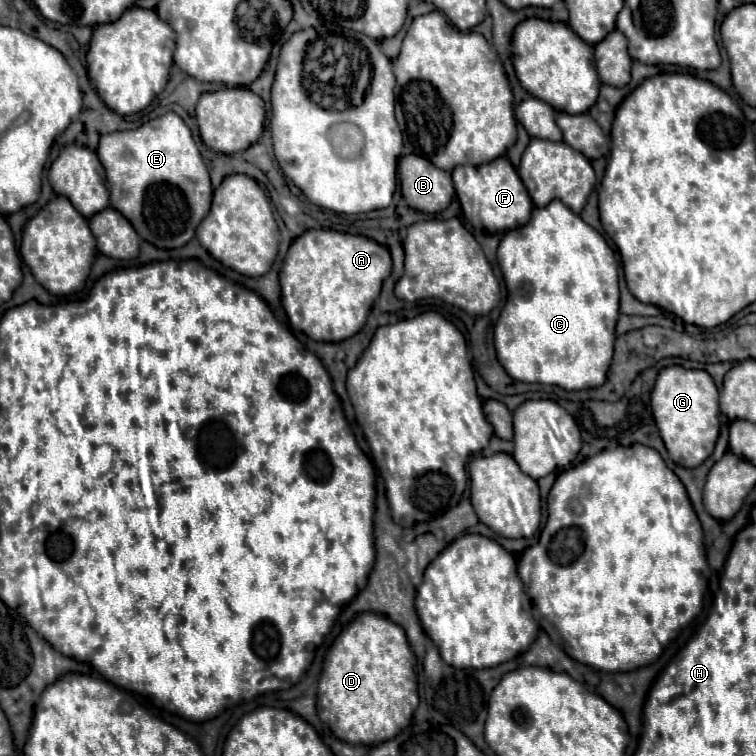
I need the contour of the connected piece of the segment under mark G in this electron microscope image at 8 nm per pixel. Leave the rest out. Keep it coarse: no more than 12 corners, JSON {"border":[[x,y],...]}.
{"border":[[660,370],[652,414],[678,466],[696,468],[720,434],[708,372]]}

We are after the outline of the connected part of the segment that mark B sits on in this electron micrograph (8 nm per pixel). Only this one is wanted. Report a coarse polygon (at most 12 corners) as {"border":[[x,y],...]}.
{"border":[[418,154],[400,158],[404,200],[440,212],[454,196],[450,172]]}

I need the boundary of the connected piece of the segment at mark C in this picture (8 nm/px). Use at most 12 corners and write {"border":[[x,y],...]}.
{"border":[[560,200],[504,232],[514,380],[606,380],[616,256]]}

